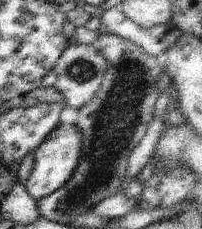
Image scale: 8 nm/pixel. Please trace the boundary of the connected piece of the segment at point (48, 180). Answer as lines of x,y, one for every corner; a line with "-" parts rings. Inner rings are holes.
60,124
60,127
50,131
34,151
34,169
24,183
26,193
38,202
64,187
80,163
80,155
82,155
80,149
82,149
82,133
75,124

